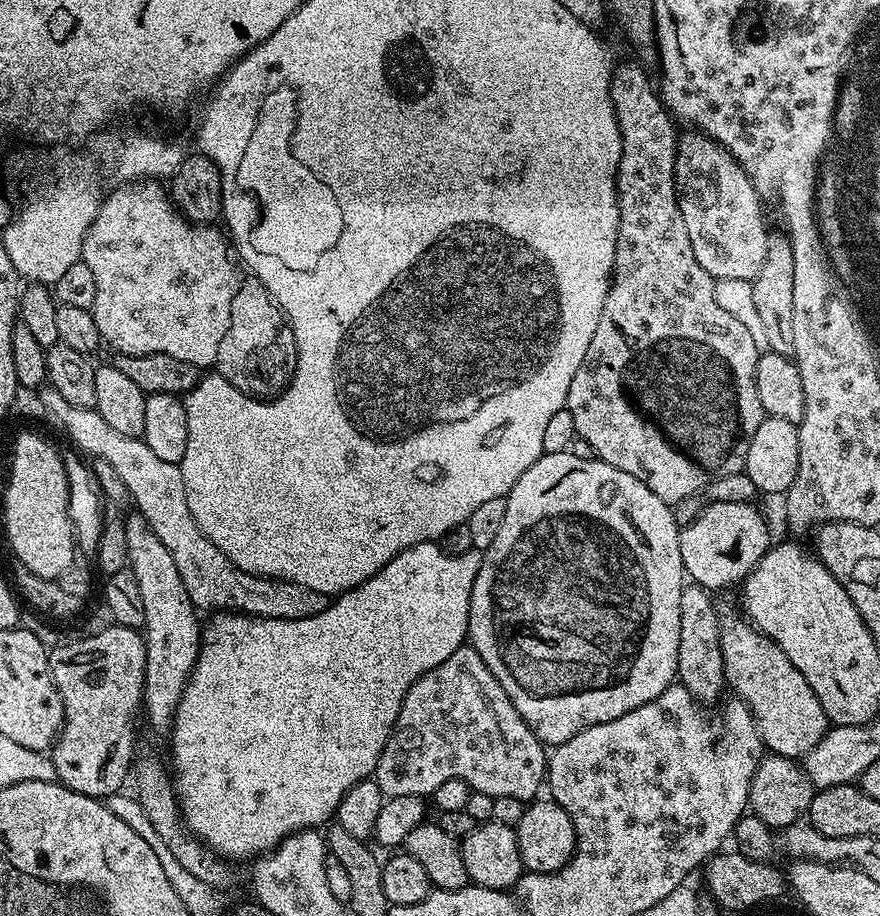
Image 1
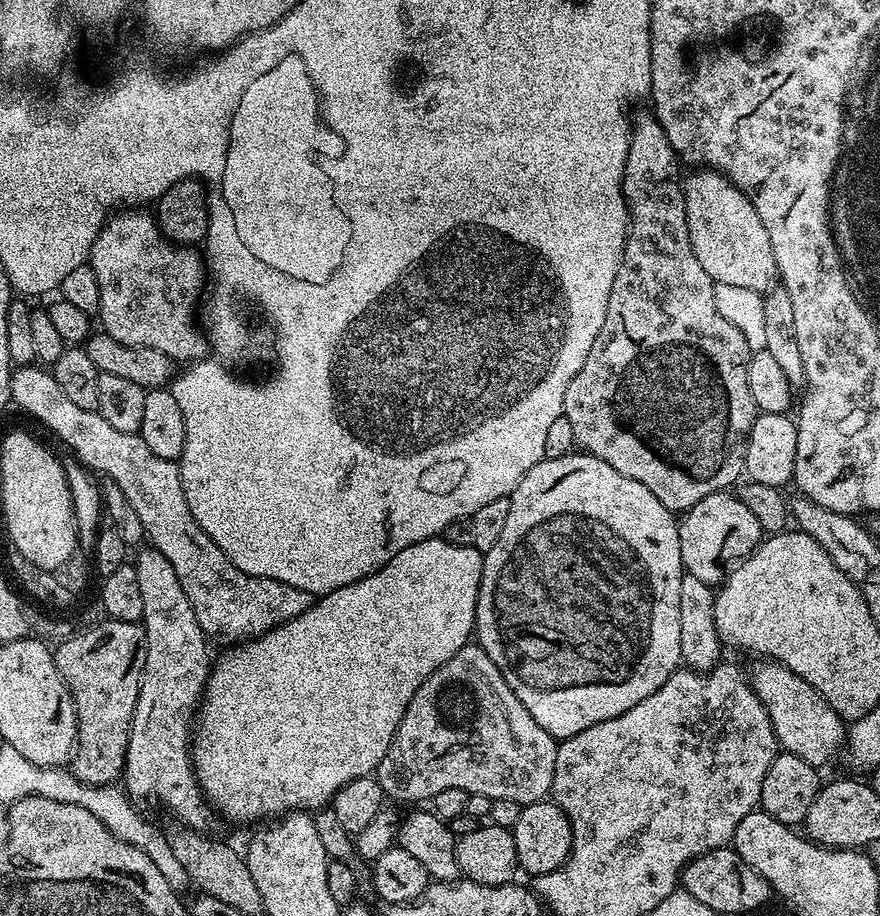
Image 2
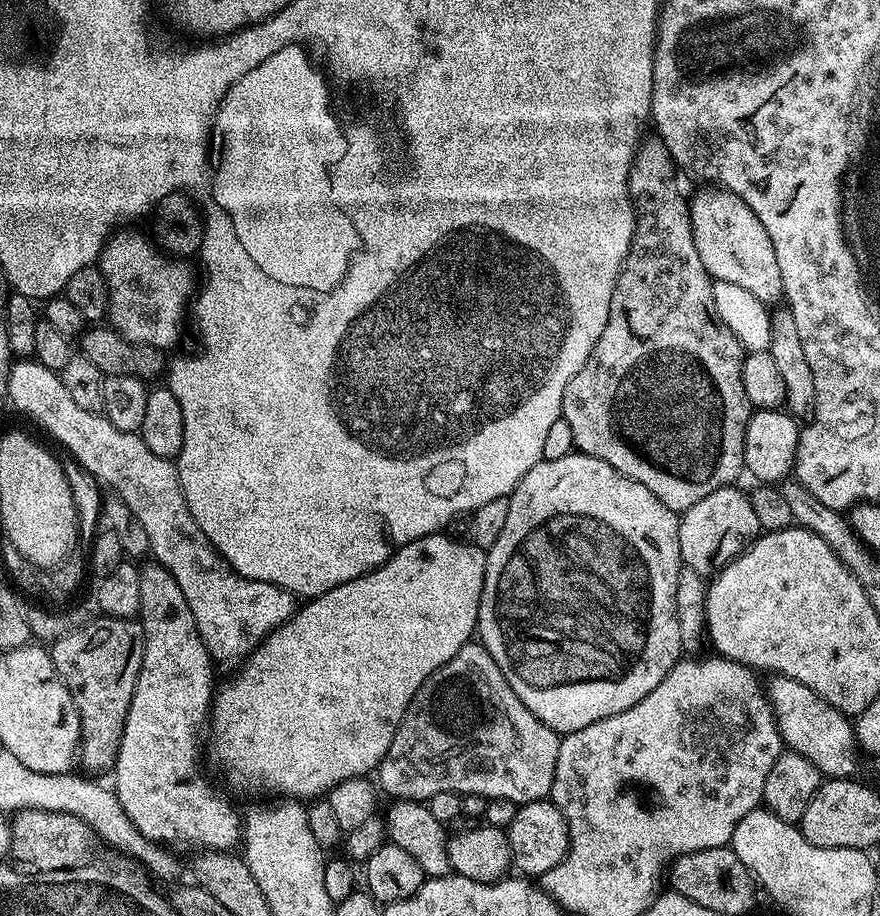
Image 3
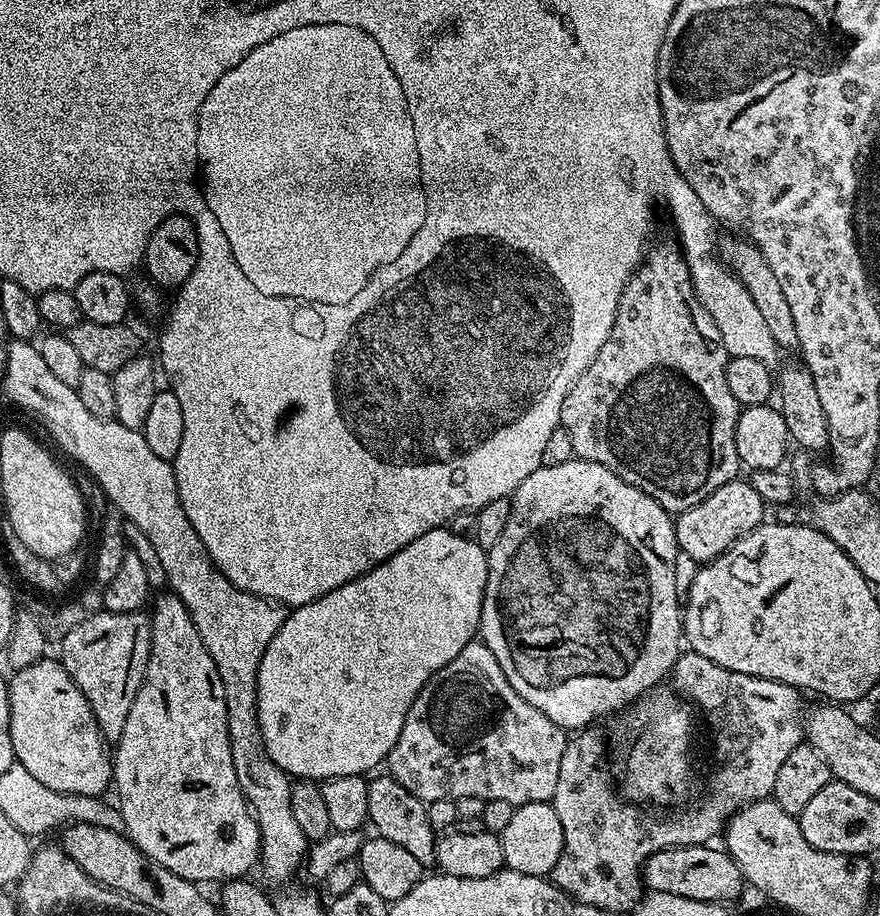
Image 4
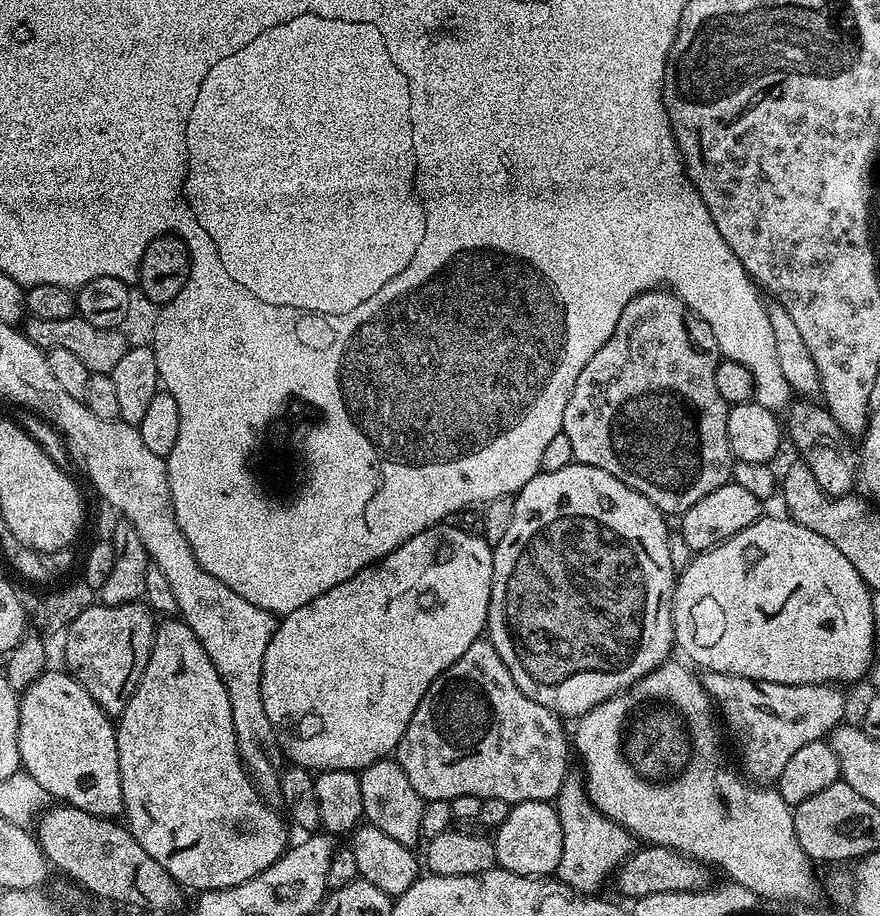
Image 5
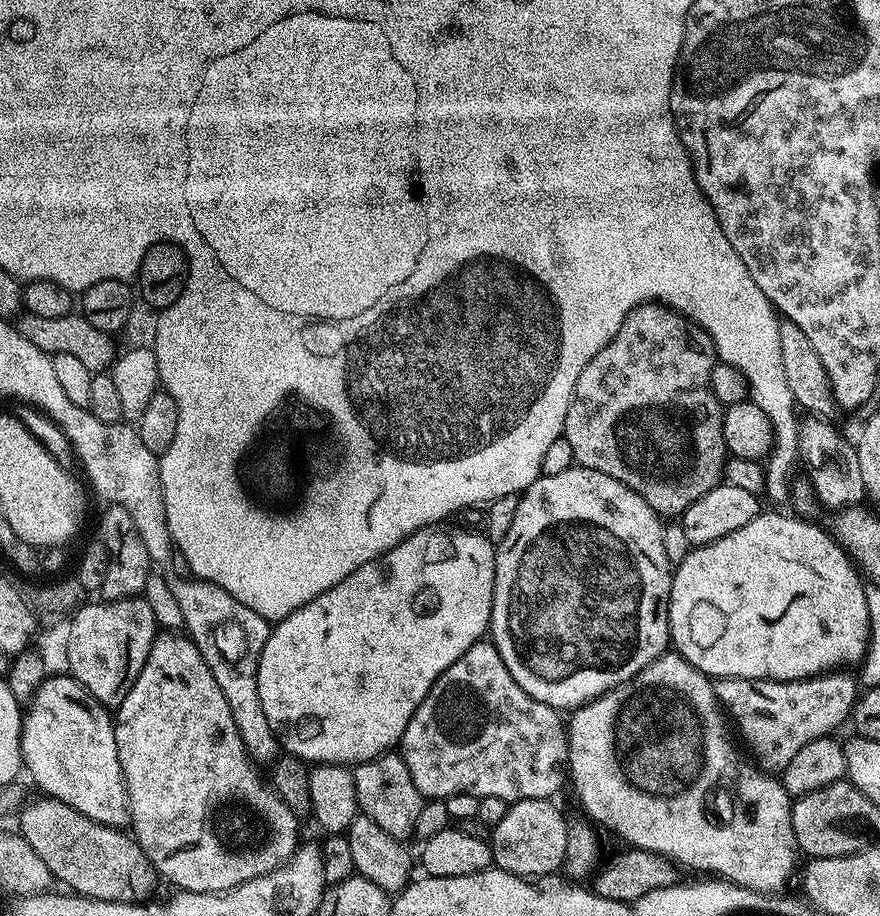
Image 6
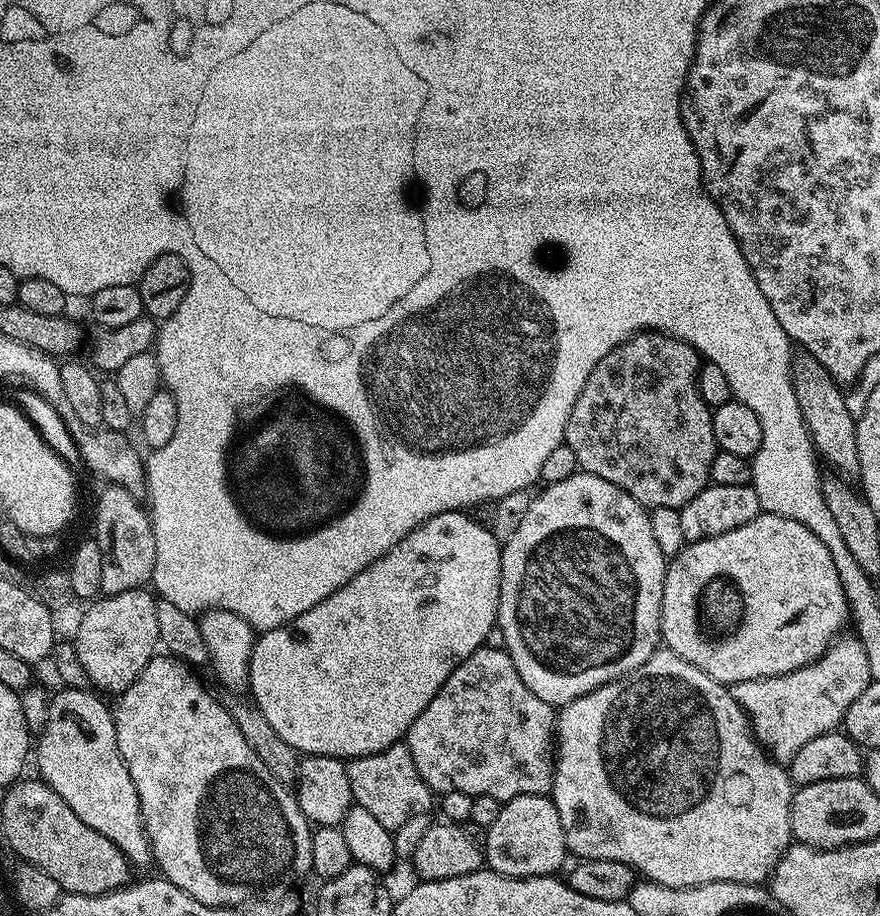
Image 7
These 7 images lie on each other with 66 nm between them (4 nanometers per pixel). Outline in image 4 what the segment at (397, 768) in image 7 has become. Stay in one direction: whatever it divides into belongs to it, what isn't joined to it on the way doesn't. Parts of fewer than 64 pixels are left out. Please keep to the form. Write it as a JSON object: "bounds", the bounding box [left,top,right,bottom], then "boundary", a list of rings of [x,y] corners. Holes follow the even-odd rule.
{"bounds":[368,774,438,866],"boundary":[[[387,774],[373,775],[368,780],[368,819],[375,835],[395,842],[407,850],[413,858],[425,866],[436,863],[436,842],[438,832],[432,828],[428,817],[428,804],[420,800],[406,786],[402,786],[394,777]]]}

